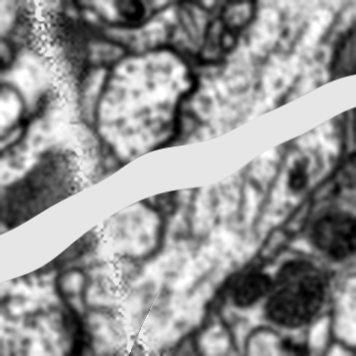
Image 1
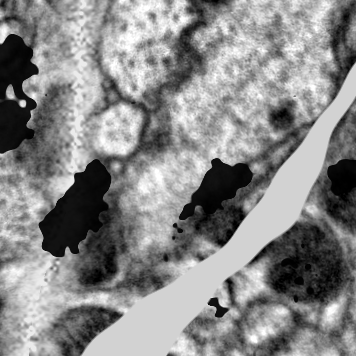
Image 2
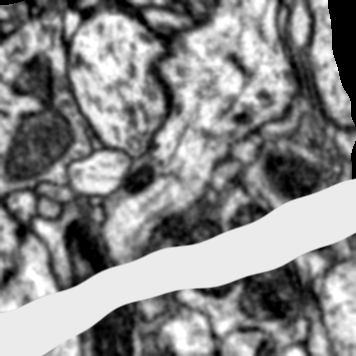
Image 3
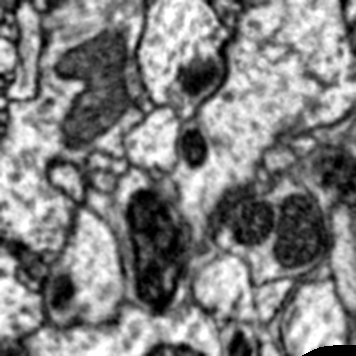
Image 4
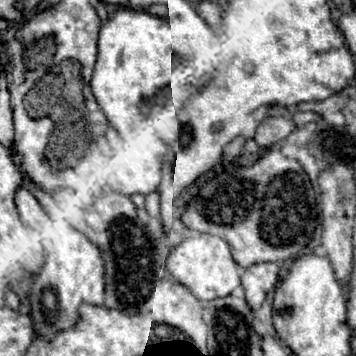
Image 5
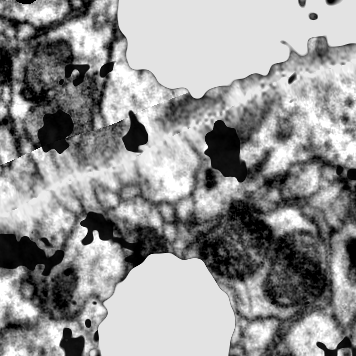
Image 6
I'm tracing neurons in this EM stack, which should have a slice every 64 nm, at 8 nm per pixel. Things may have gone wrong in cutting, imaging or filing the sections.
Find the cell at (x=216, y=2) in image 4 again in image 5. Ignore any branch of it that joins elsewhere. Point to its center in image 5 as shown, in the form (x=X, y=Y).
(x=212, y=15)

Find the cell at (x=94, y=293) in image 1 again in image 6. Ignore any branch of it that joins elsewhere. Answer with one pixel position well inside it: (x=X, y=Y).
(x=107, y=200)

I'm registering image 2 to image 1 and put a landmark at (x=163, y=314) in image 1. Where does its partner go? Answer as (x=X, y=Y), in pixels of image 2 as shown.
(x=135, y=237)

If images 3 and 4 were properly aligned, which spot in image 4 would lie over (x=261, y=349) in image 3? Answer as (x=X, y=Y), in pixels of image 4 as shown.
(x=294, y=294)

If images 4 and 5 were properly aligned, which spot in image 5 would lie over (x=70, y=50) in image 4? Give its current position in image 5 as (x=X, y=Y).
(x=36, y=76)

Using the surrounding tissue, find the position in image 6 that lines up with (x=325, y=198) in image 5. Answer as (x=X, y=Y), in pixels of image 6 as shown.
(x=340, y=265)

